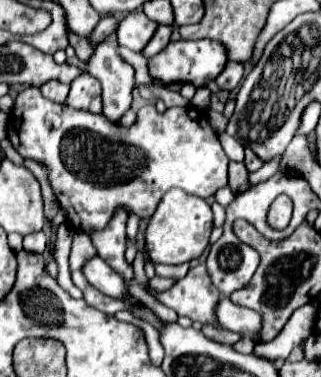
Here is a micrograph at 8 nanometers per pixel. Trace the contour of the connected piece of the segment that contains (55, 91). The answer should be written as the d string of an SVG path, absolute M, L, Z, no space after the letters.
M49 81L47 85L41 87L41 93L55 103L65 103L65 99L69 95L69 85L59 83L59 81Z

